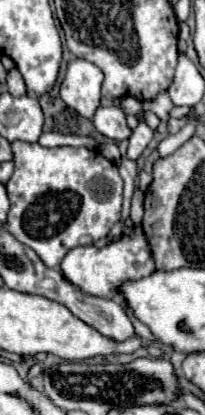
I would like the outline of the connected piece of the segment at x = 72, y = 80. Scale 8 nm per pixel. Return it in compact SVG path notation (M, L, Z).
M72 59L60 85L60 97L70 109L92 119L96 107L100 105L102 79L104 75L94 63L86 59Z

